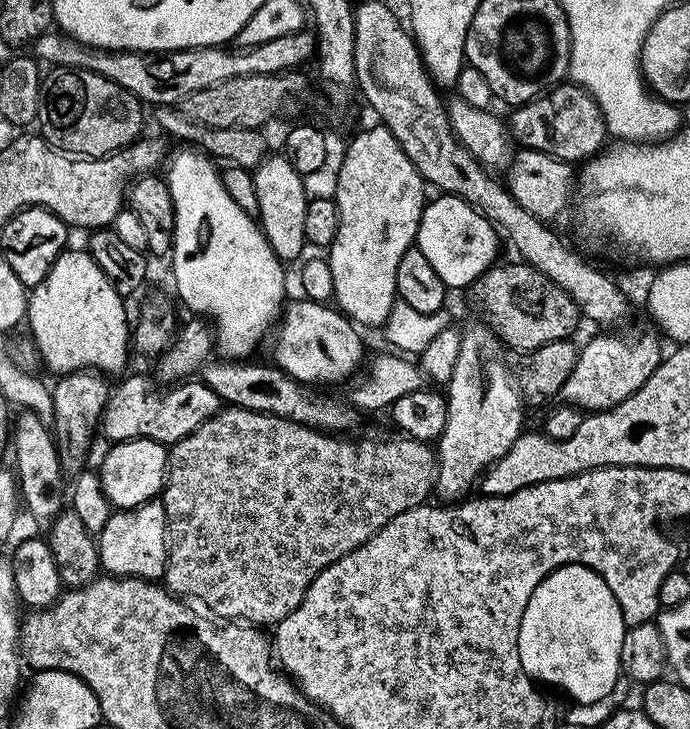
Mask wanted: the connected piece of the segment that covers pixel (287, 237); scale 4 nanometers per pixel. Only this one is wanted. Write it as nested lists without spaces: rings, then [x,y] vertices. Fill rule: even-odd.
[[[269,154],[264,161],[252,172],[254,190],[258,190],[258,223],[264,231],[268,245],[282,262],[299,261],[305,255],[306,249],[306,206],[310,192],[304,189],[305,177],[294,170],[288,157],[283,154]],[[300,256],[300,257],[299,257]]]

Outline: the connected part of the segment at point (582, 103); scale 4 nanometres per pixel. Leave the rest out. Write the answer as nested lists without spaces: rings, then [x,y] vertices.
[[[561,82],[551,92],[540,96],[537,100],[513,107],[511,112],[512,117],[507,117],[506,123],[513,141],[520,148],[545,152],[553,156],[555,160],[565,160],[570,165],[575,165],[576,160],[580,160],[579,162],[591,160],[605,147],[604,140],[609,139],[608,127],[598,102],[594,102],[594,98],[585,88],[580,88],[571,82]]]

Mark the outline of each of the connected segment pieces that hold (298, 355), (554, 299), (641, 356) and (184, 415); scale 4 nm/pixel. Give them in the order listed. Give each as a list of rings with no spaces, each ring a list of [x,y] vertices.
[[[299,299],[293,304],[291,301],[285,307],[275,329],[276,345],[272,348],[273,358],[271,357],[275,367],[305,386],[315,385],[315,380],[320,384],[336,384],[339,380],[348,379],[351,381],[366,360],[364,344],[356,333],[357,325],[343,312],[327,303]]]
[[[523,262],[516,264],[496,264],[488,268],[480,277],[473,279],[470,293],[480,307],[483,323],[499,337],[505,349],[516,351],[516,354],[533,352],[538,346],[550,342],[569,339],[579,324],[582,324],[580,307],[546,274]]]
[[[644,332],[637,340],[627,340],[620,334],[600,334],[593,340],[588,340],[576,353],[576,365],[566,378],[562,386],[559,399],[565,404],[573,404],[575,408],[583,410],[585,413],[604,412],[608,408],[618,406],[630,398],[630,394],[637,392],[658,370],[662,359],[660,344],[651,336]]]
[[[127,376],[123,377],[125,380],[117,388],[115,385],[111,389],[108,404],[104,408],[102,436],[104,432],[108,442],[153,440],[171,446],[194,434],[194,430],[217,416],[222,407],[218,394],[214,394],[214,390],[210,390],[210,386],[206,386],[200,378],[188,378],[161,390],[144,376]]]

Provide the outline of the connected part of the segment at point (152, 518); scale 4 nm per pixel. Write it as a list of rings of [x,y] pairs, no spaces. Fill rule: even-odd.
[[[163,499],[148,500],[137,508],[113,511],[98,535],[100,567],[109,576],[136,576],[159,581],[168,565],[168,527]]]

